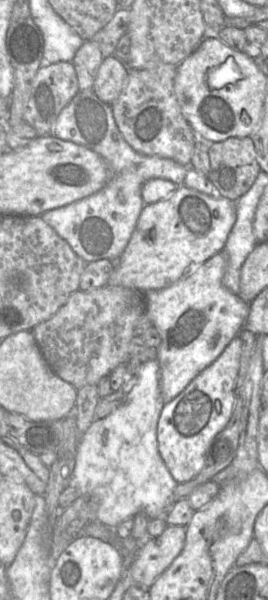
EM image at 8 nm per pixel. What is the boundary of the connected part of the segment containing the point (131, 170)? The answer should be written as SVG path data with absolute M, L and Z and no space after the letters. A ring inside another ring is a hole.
M93 89L79 91L62 109L55 120L51 135L83 145L97 153L105 162L108 180L102 189L68 205L41 214L42 220L64 239L86 263L120 257L135 230L145 205L143 185L154 178L162 178L184 185L190 166L172 159L144 155L135 151L124 139L112 111L112 106L101 101Z

